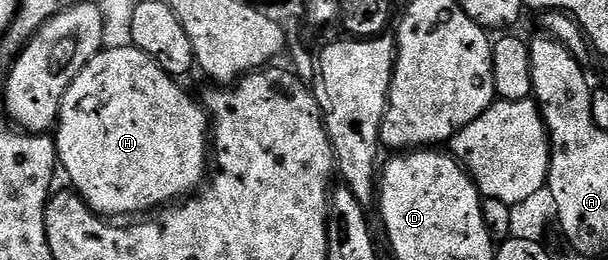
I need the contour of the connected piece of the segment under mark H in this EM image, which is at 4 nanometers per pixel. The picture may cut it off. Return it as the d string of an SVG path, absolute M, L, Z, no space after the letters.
M122 47L120 50L103 49L80 71L77 79L73 79L69 91L65 91L59 108L57 128L53 133L55 150L59 156L58 164L62 172L63 169L67 172L67 177L71 180L70 188L99 216L108 219L127 219L132 215L147 215L194 194L204 184L209 173L209 118L202 104L196 98L194 101L179 85L182 84L176 78L170 77L156 61L149 59L149 55L134 47Z

